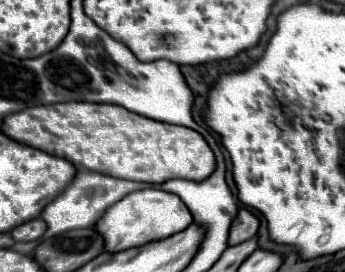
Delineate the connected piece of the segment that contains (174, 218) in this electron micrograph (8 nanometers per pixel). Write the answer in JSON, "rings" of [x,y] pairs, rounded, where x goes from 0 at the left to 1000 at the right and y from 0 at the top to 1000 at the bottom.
{"rings":[[[409,695],[386,717],[368,717],[351,746],[316,761],[316,776],[304,776],[304,805],[293,805],[293,820],[275,835],[293,835],[293,849],[304,849],[304,879],[316,879],[316,923],[328,930],[374,908],[403,908],[449,879],[478,879],[530,849],[554,820],[554,776],[507,710],[484,710],[467,695]]]}

